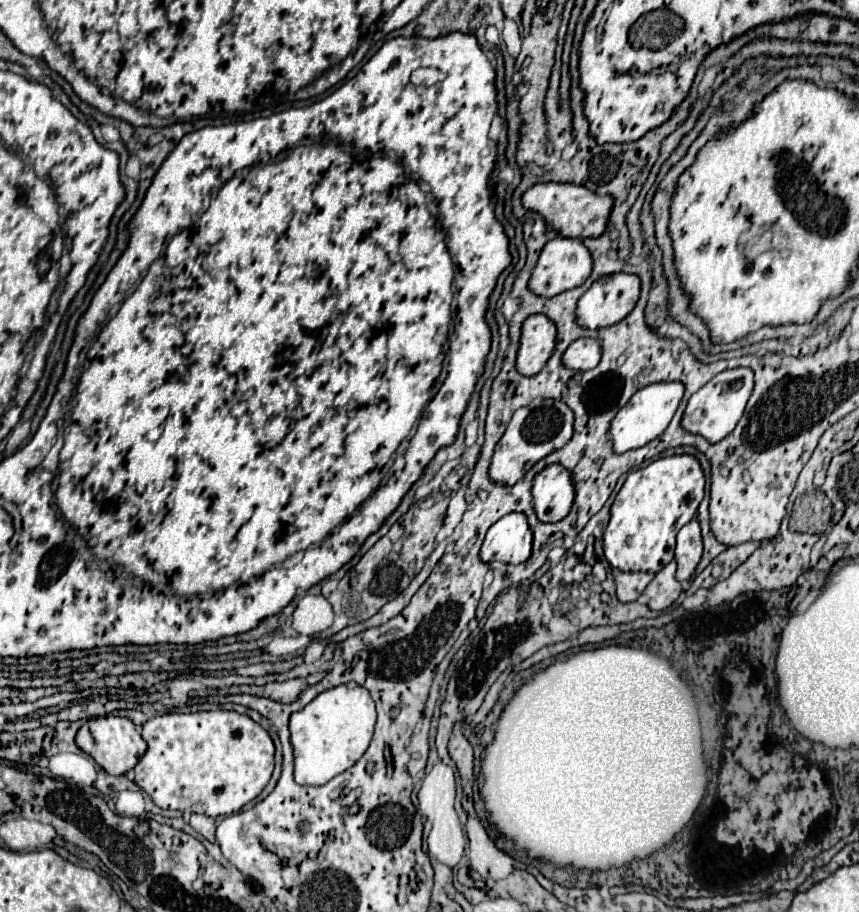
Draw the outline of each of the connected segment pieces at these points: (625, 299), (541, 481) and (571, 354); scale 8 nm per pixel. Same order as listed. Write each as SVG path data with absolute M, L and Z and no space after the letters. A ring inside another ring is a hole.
M609 274L593 282L593 286L577 302L577 324L583 328L605 328L621 322L635 306L639 296L637 274Z
M549 464L533 480L533 508L541 522L559 522L573 506L573 478L561 464Z
M579 338L563 352L563 366L571 370L591 370L601 360L601 344L595 338Z

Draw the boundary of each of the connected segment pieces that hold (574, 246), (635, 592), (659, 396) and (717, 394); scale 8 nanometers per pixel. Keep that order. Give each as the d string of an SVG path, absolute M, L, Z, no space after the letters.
M557 236L543 246L541 256L537 260L537 266L529 278L529 290L537 296L551 298L551 296L557 296L565 290L581 286L591 276L591 270L593 270L593 260L589 256L589 250L583 246L583 242L579 238Z
M619 572L615 578L619 602L635 602L651 582L653 574L649 572Z
M649 384L641 390L637 390L629 402L617 412L617 416L611 420L609 426L609 440L613 444L615 454L623 454L633 448L641 448L653 438L657 438L671 422L681 398L683 398L683 384Z
M735 368L735 370L725 370L717 374L713 380L709 380L701 390L697 390L689 398L685 414L681 418L681 428L691 434L703 436L711 444L721 442L737 426L739 418L743 416L751 390L753 390L753 370L751 368Z

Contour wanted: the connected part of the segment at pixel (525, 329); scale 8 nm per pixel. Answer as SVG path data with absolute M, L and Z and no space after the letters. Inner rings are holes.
M531 314L521 324L521 340L517 350L517 370L523 376L537 374L545 360L553 354L557 328L553 328L553 322L543 314Z

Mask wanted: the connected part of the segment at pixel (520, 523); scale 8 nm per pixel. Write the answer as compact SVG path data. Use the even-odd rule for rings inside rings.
M511 512L487 530L479 558L485 564L521 564L531 556L531 540L533 534L525 514Z

